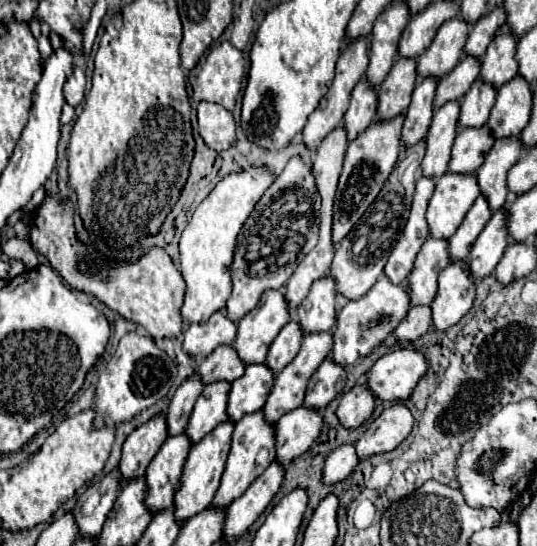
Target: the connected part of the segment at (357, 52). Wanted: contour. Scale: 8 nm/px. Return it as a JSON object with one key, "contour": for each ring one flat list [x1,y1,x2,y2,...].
{"contour":[[357,38,353,42,349,42,347,50,339,56,337,60,337,68,335,68,335,80,331,84,331,88,327,90,327,94,321,98,317,110,309,116,309,122,307,126,303,128,303,144,309,148,309,150,317,150,321,140,333,132,333,128,339,128,341,126,341,120,343,120,343,114,347,112,347,106,349,106,349,96,351,96,351,90,355,88,355,84,363,78,365,70,367,70,367,64,369,64,369,58,367,58,367,40,365,38]]}

